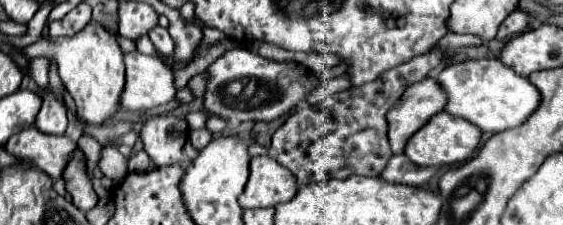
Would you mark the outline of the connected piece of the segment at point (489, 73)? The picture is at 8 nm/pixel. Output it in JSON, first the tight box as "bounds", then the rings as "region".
{"bounds":[437,58,539,134],"region":[[[485,58],[485,60],[467,60],[461,64],[451,64],[443,68],[437,76],[443,92],[447,94],[445,112],[451,116],[465,118],[467,122],[481,128],[485,134],[501,132],[513,126],[519,126],[535,112],[539,106],[539,90],[515,70],[501,64],[499,58]]]}

